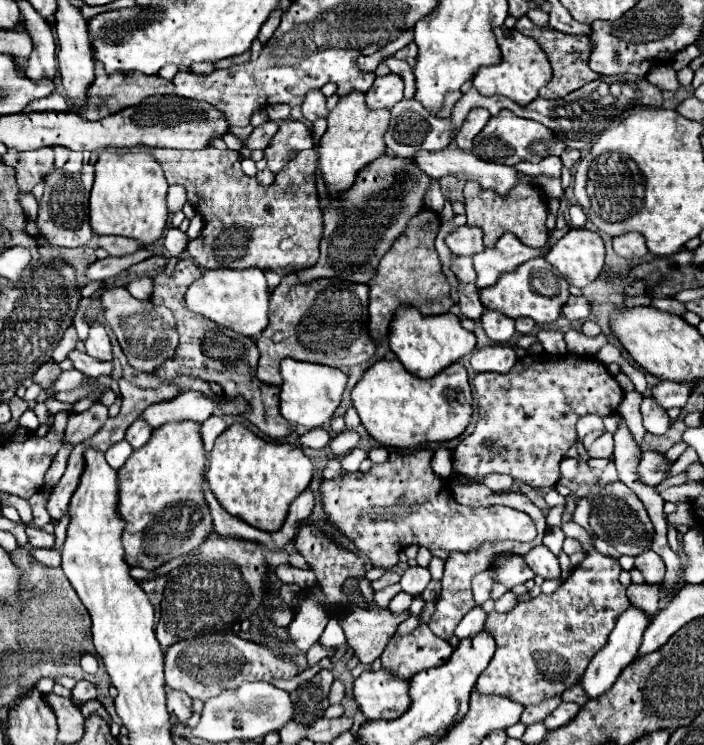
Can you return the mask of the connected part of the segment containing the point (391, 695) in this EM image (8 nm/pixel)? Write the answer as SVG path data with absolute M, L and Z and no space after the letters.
M368 670L354 680L352 698L368 720L380 720L380 718L394 720L396 716L402 716L408 708L408 682L396 680L390 672L384 672L384 670L378 670L378 672Z

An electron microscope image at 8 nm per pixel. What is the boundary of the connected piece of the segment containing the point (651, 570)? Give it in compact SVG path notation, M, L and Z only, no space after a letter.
M646 550L642 554L636 556L636 564L634 564L646 578L646 584L658 584L664 576L664 562L660 560L660 556L652 550Z

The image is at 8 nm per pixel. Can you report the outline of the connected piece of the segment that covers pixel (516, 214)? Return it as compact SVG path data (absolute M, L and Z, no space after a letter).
M466 182L464 186L464 208L466 208L466 224L476 226L484 232L484 246L492 248L496 240L504 232L512 232L522 244L530 248L544 248L548 232L546 232L546 202L542 202L540 190L518 184L508 196L500 196L492 190L478 190L476 182Z

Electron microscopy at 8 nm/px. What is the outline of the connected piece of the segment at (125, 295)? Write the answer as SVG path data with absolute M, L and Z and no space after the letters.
M110 288L102 292L100 304L106 314L106 322L114 330L128 362L144 372L160 366L162 358L172 358L174 348L178 346L178 334L174 328L174 316L164 306L154 306L150 300L136 300L126 288Z

